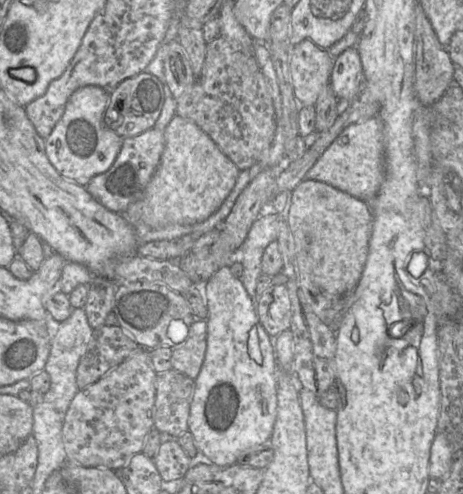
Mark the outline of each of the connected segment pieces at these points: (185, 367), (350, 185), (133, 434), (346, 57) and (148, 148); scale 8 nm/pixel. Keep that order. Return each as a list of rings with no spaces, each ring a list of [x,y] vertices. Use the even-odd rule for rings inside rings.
[[[196,319],[189,327],[186,340],[177,344],[172,350],[172,369],[196,379],[206,353],[207,348],[207,322],[204,319]]]
[[[380,117],[346,127],[308,170],[304,179],[324,182],[360,200],[372,200],[385,179],[384,128]]]
[[[138,347],[98,381],[78,390],[62,428],[67,461],[84,467],[118,471],[131,456],[141,453],[149,432],[154,428],[156,376],[149,350]]]
[[[356,46],[334,58],[330,86],[338,99],[352,98],[364,84],[365,78]]]
[[[151,128],[142,134],[123,139],[121,150],[111,168],[94,176],[86,185],[88,193],[108,210],[122,214],[138,201],[155,173],[164,150],[164,131]]]

